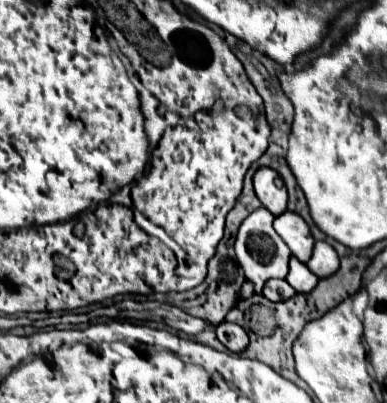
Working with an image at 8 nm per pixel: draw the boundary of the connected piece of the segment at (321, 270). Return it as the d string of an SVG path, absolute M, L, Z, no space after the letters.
M325 240L315 242L313 256L311 256L311 260L307 262L307 268L309 268L313 274L317 274L319 278L331 276L331 274L339 268L339 256L337 256L335 248L333 248L331 244L327 244Z

